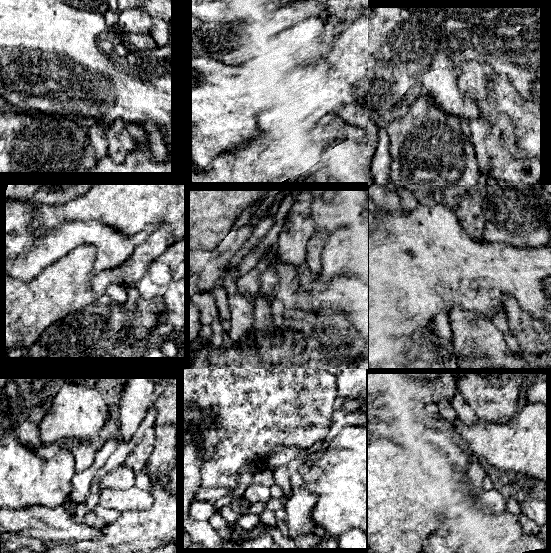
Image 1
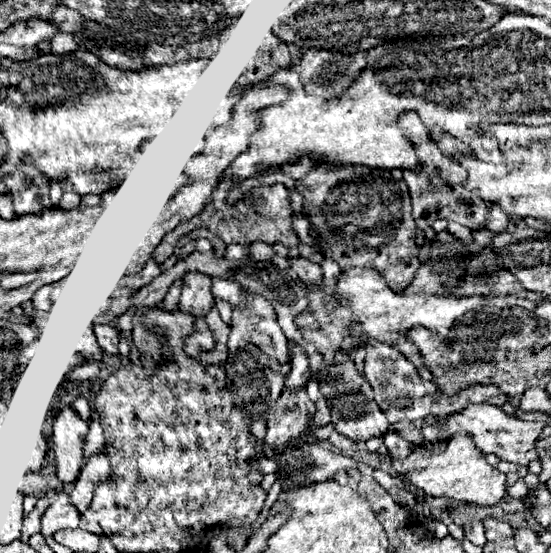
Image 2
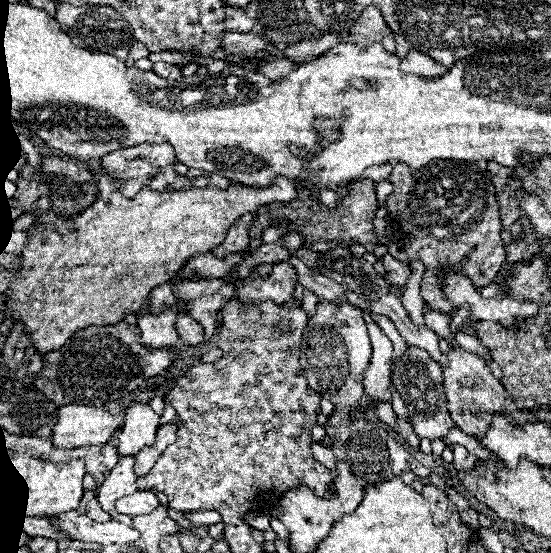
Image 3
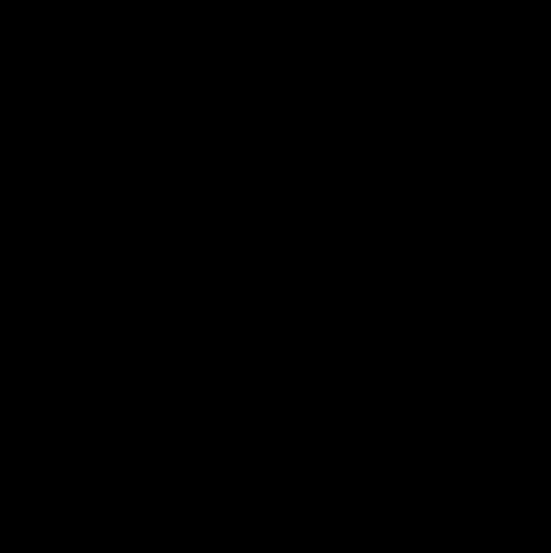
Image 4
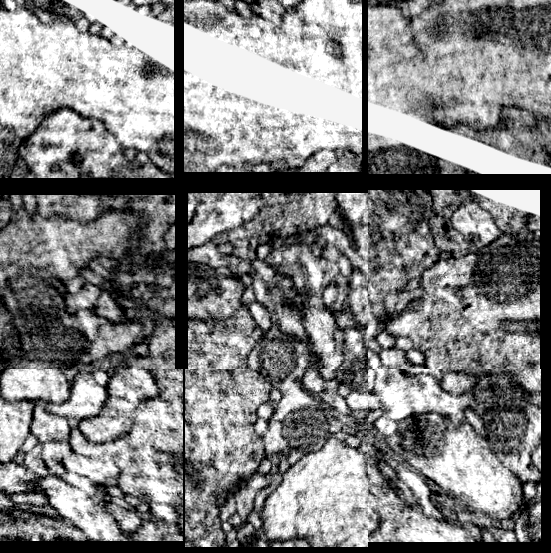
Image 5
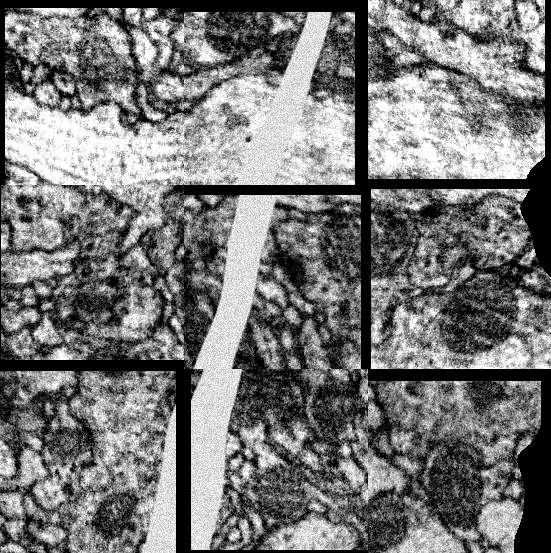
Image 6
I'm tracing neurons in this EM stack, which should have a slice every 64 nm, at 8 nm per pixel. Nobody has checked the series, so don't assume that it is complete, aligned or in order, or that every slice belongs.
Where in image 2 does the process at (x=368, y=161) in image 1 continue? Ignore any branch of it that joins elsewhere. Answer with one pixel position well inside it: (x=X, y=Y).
(x=262, y=217)

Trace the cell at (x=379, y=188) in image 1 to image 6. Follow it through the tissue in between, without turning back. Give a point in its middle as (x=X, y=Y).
(x=313, y=353)

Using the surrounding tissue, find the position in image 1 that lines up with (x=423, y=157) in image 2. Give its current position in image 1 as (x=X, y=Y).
(x=491, y=114)

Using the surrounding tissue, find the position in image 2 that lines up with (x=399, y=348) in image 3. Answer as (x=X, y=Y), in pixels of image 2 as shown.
(x=318, y=357)

